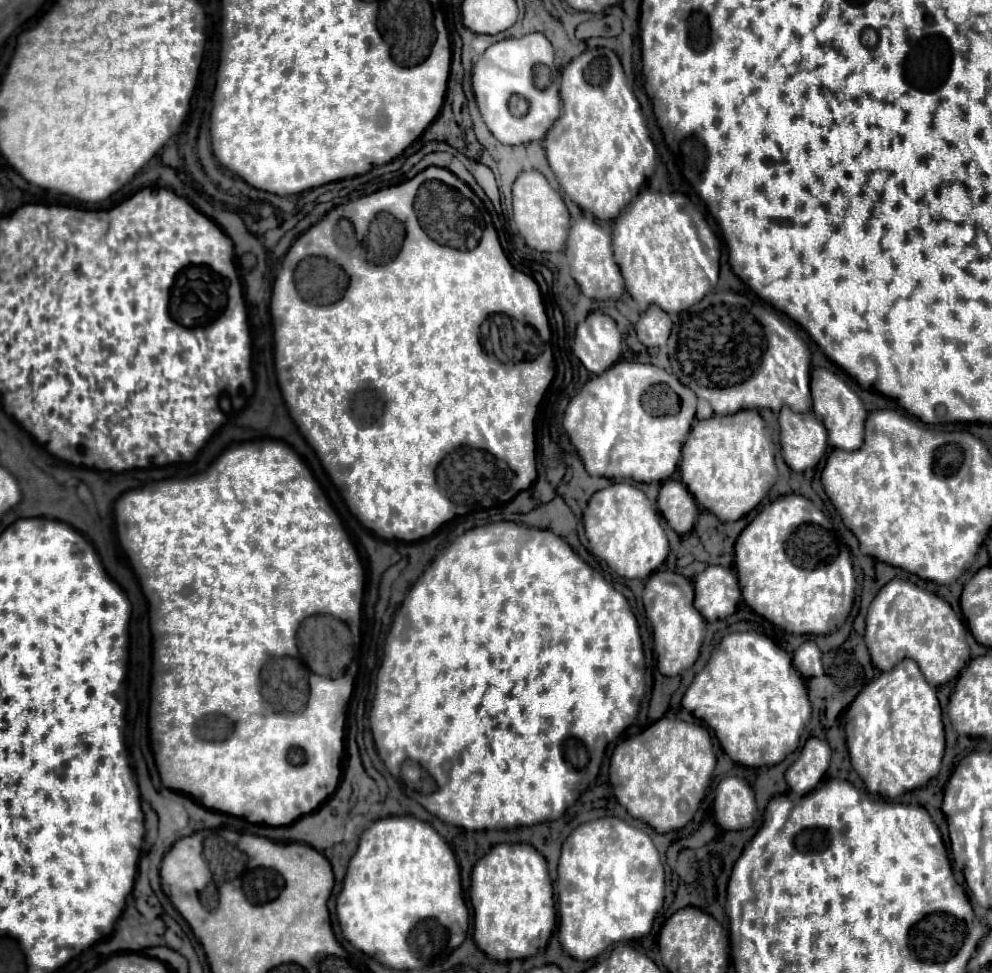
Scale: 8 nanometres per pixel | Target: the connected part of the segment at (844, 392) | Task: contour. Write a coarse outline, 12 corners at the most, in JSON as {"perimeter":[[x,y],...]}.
{"perimeter":[[811,372],[813,412],[829,444],[857,450],[867,410],[833,372]]}

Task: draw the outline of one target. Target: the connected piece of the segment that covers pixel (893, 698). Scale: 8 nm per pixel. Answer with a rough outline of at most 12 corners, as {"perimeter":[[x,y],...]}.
{"perimeter":[[913,660],[847,708],[847,748],[887,800],[941,768],[935,690]]}

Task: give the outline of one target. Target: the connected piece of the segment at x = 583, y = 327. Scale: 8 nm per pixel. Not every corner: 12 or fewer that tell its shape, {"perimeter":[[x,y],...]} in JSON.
{"perimeter":[[603,312],[577,326],[573,354],[593,374],[621,356],[621,332]]}

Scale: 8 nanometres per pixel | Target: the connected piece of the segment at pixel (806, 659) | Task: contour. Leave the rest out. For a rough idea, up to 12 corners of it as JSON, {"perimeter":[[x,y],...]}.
{"perimeter":[[803,642],[793,666],[803,678],[823,676],[821,652]]}

